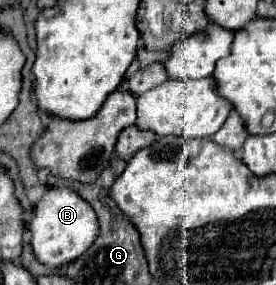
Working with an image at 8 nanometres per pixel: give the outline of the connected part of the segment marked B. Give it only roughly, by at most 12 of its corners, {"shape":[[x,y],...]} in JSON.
{"shape":[[69,188],[35,204],[35,260],[61,268],[97,238],[93,208]]}

